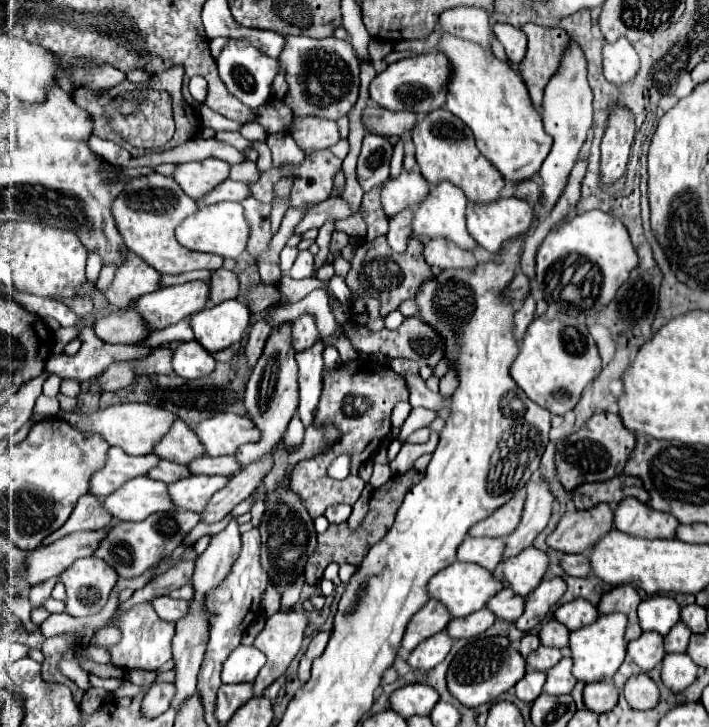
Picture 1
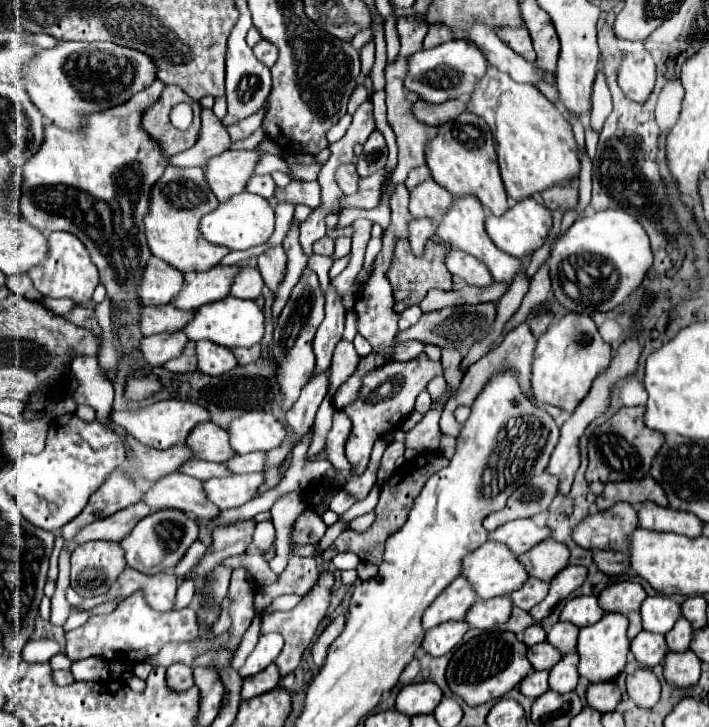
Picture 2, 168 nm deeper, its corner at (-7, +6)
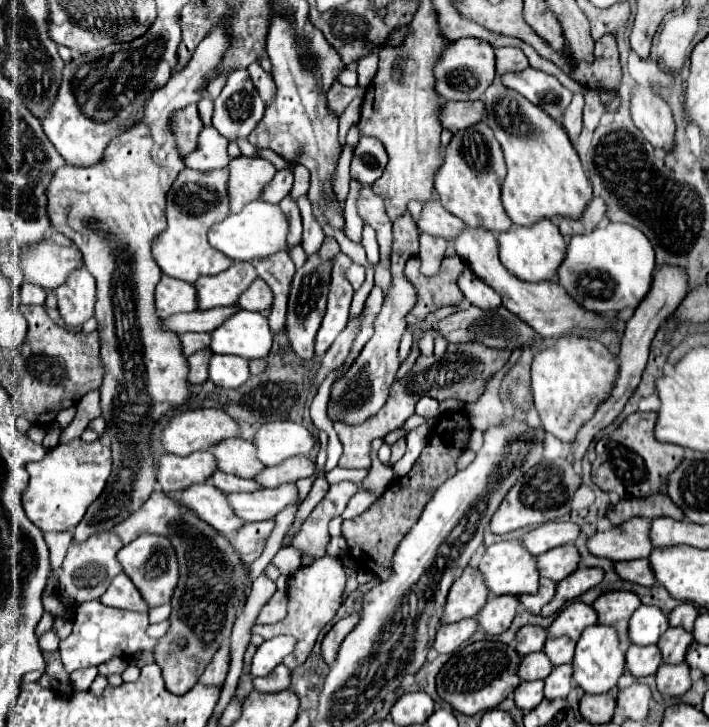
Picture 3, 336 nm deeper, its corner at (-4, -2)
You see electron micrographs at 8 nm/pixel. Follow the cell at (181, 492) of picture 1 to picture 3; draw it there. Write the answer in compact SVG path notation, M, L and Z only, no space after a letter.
M281 485L277 489L261 489L253 493L229 493L229 505L245 521L275 519L289 505L299 505L299 491L295 485Z

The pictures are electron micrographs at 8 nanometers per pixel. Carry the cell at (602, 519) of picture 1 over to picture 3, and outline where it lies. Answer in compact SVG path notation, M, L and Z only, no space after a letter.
M633 517L607 533L595 533L589 537L587 547L593 555L607 557L615 563L649 557L653 551L649 539L649 523L651 521L645 517Z

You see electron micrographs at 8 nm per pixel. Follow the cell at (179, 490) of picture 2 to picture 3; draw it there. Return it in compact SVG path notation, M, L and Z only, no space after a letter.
M209 483L187 487L181 493L179 501L185 507L189 507L191 511L195 511L213 529L217 529L219 533L223 533L227 537L233 537L237 527L245 525L245 521L241 517L233 515L233 509L229 507L229 501L227 501L227 493L223 493L221 489L217 489Z

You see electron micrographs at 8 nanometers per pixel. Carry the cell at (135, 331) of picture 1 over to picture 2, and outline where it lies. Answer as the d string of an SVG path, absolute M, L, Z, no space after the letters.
M156 305L156 307L142 307L140 317L140 331L142 335L156 335L164 331L180 331L190 319L194 311L180 311L170 305Z

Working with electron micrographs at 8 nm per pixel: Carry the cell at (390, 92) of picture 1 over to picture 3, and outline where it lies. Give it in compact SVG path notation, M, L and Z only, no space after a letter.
M475 37L457 39L439 59L435 67L435 79L437 79L435 91L447 101L483 99L485 89L495 79L495 49L491 47L491 43L483 39L475 39Z

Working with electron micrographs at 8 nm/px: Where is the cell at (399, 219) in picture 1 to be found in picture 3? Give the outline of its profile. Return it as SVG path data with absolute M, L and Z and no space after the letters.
M421 233L419 241L421 241L421 251L419 251L421 273L423 275L435 275L441 269L441 261L445 259L447 241L441 237L431 237L427 233Z

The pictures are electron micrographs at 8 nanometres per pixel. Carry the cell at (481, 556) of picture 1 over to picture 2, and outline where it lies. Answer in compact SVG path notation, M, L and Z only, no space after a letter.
M518 519L512 523L504 523L496 531L488 535L490 541L504 543L514 555L526 553L530 547L540 543L542 539L550 537L548 527L538 527L532 519Z

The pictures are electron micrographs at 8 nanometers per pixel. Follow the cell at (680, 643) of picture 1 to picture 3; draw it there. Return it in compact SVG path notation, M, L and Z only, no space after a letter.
M669 627L669 631L665 631L665 635L661 635L657 643L663 663L683 663L689 643L693 643L691 633L681 627Z

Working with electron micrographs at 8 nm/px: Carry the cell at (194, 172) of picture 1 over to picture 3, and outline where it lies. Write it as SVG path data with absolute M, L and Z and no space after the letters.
M237 157L229 161L229 201L231 213L241 211L247 203L261 197L265 185L273 179L277 169L261 157Z

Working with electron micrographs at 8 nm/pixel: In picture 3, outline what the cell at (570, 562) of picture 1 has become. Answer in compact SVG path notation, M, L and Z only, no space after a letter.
M635 559L635 561L621 561L615 563L615 569L619 573L621 579L637 583L637 585L645 585L645 587L653 587L653 569L649 567L649 559Z

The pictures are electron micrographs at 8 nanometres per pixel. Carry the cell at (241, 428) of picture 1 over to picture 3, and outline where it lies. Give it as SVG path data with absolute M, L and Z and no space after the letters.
M273 421L257 431L253 443L257 445L259 461L273 467L289 457L309 453L315 447L315 437L299 423Z

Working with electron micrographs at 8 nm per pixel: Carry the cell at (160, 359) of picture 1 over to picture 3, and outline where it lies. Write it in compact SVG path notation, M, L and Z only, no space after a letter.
M203 349L189 357L189 383L205 383L209 379L209 355L213 351Z

